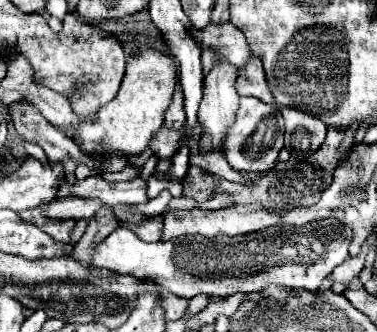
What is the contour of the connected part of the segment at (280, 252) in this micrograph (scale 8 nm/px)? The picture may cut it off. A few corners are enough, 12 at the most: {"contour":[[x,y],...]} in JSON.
{"contour":[[335,219],[145,243],[117,227],[91,265],[175,295],[317,291],[347,259]]}

